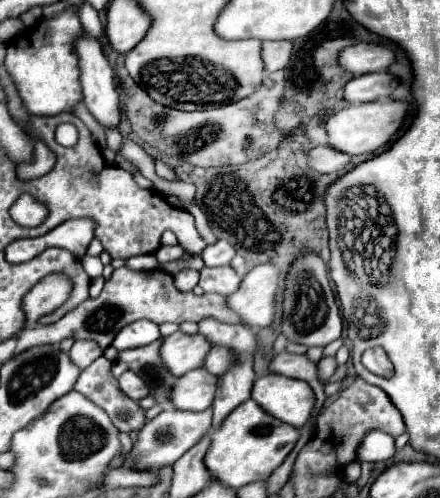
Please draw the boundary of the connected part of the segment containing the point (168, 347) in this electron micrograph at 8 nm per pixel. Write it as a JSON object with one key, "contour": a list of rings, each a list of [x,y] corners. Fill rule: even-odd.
{"contour":[[[175,332],[171,336],[161,338],[159,356],[163,366],[175,376],[183,376],[187,370],[201,368],[203,354],[211,348],[211,344],[201,336],[187,336],[183,332]]]}

